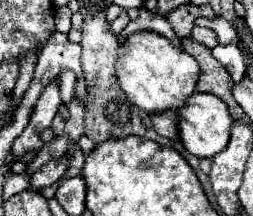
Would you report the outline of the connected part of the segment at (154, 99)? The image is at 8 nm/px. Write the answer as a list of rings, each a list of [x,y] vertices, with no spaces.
[[[138,30],[118,46],[116,76],[120,88],[138,108],[148,114],[168,108],[178,110],[180,106],[184,106],[186,98],[196,92],[198,70],[198,62],[188,52],[184,52],[180,46],[174,46],[168,38],[152,30]]]

